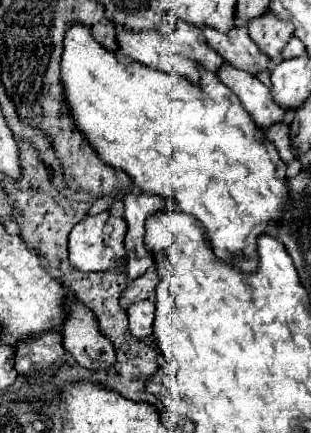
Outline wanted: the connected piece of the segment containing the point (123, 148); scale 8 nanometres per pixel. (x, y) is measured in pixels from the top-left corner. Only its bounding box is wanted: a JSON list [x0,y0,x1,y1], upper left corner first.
[60,22,286,260]

